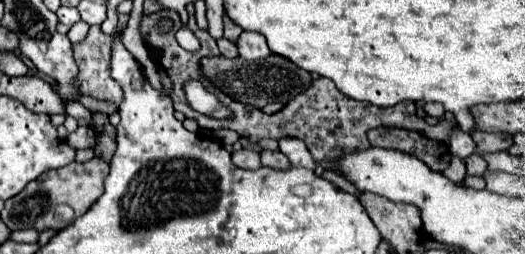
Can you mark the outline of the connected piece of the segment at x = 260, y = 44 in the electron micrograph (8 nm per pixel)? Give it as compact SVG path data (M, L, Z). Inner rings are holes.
M247 31L241 33L237 47L239 47L239 55L245 61L259 61L259 59L267 59L267 55L271 55L267 41L261 33L247 33Z

